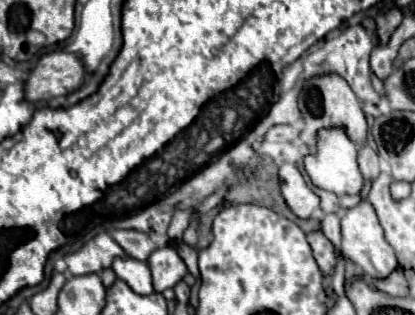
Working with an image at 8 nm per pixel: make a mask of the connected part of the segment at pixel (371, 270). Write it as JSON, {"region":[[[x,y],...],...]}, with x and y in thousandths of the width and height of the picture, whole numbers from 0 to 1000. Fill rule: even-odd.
{"region":[[[882,635],[867,641],[858,660],[834,667],[824,686],[824,800],[896,883],[935,883],[959,844],[949,787],[925,762],[925,737],[911,711],[906,673]]]}

